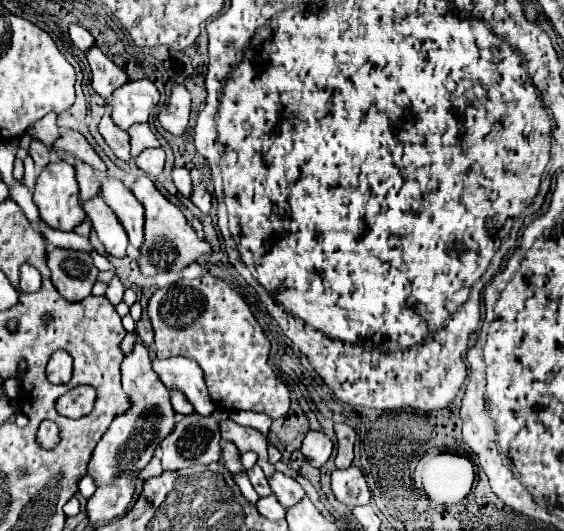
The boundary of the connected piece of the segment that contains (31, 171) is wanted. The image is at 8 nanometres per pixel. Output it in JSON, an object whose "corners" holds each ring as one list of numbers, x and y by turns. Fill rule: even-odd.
{"corners":[[27,156,27,158,25,158,25,176,23,176,21,184,23,184,25,188,33,190,33,186,35,186,35,178,37,178,37,174,35,174,35,166,33,166,33,160,31,160,31,156]]}

